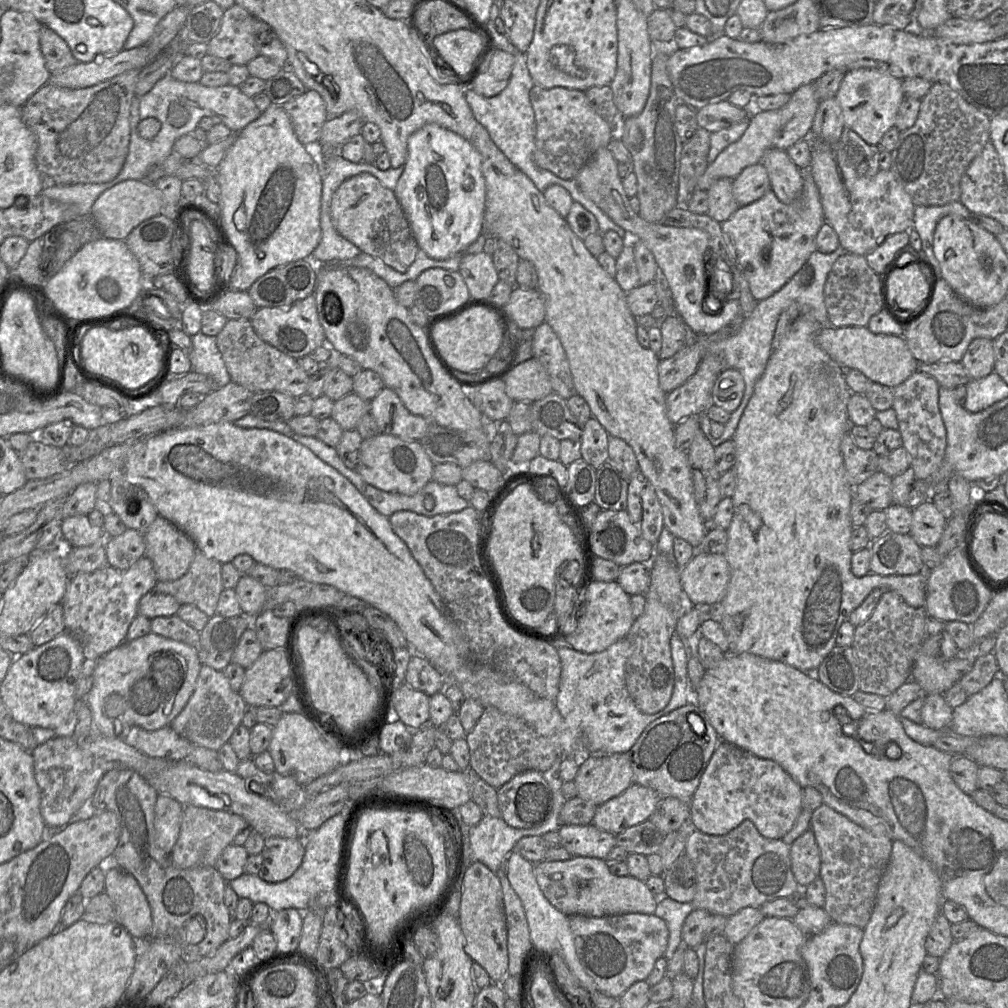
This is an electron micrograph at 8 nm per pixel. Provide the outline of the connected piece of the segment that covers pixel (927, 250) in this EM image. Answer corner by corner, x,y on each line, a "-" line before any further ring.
960,201
950,202
942,206
918,205
918,206
915,206
915,210
914,210
913,229
915,229
918,232
921,238
921,242
922,242
921,253
922,255
925,255
928,258
928,260
931,262
931,264
934,266
934,268
937,271
939,270
939,264
933,252
934,230
937,223
943,217
949,214
955,214
965,219
971,219
971,212

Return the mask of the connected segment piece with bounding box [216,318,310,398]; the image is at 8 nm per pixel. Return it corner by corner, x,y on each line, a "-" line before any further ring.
227,319
216,336
216,343
232,382
254,393
279,391
294,398
307,393
310,376
299,366
297,359
260,339
249,319

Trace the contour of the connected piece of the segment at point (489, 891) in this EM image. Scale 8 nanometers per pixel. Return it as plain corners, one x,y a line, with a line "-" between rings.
479,861
470,864
462,879
458,922
465,937
465,952
481,965
492,983
501,983
508,970
507,928
499,878

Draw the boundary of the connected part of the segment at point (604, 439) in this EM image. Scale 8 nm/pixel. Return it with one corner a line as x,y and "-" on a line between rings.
591,417
583,427
581,440
582,459
595,470
609,460
608,442
610,435
595,417

